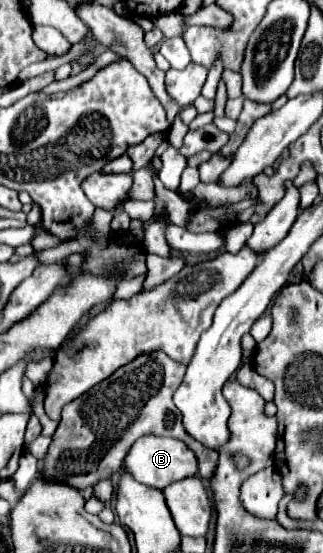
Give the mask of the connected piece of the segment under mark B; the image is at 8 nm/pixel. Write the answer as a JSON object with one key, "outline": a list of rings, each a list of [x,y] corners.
{"outline":[[[164,436],[138,438],[132,444],[128,456],[124,458],[124,466],[138,482],[152,486],[152,488],[160,488],[160,490],[166,488],[168,484],[172,484],[174,480],[180,480],[184,476],[194,476],[198,472],[194,452],[188,446],[184,446],[184,442],[180,442],[176,438],[164,438]]]}

